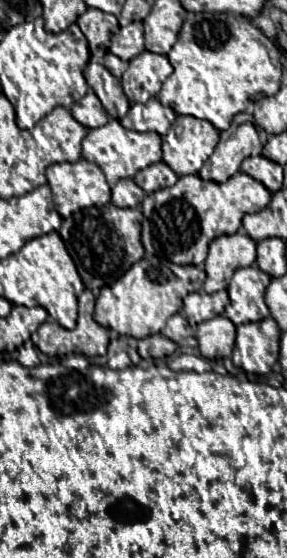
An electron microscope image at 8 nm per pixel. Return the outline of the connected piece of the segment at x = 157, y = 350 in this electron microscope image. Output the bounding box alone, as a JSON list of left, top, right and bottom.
[138,335,177,359]

